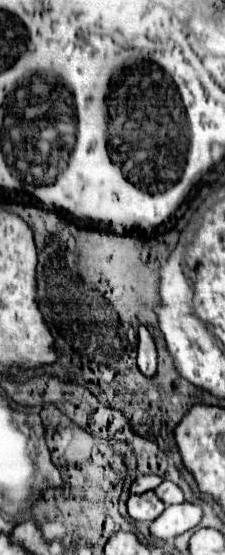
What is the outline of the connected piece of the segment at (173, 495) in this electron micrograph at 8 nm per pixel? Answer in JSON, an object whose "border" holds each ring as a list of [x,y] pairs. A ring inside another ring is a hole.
{"border":[[[163,481],[157,489],[155,489],[155,495],[165,503],[165,505],[173,505],[173,503],[183,503],[185,497],[183,497],[183,491],[171,483],[171,481]]]}

